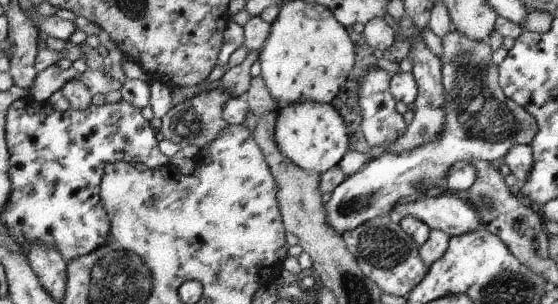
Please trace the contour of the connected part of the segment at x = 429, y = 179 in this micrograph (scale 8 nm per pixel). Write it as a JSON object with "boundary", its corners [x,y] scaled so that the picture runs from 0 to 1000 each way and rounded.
{"boundary":[[[805,102],[792,125],[792,184],[789,184],[792,289],[796,289],[796,428],[789,441],[789,461],[763,467],[738,493],[720,500],[692,500],[679,520],[663,526],[649,566],[627,576],[606,612],[584,655],[588,727],[593,750],[602,750],[609,770],[631,760],[649,737],[670,724],[674,711],[701,711],[699,697],[715,678],[720,658],[762,645],[778,625],[797,625],[796,605],[808,553],[824,530],[860,526],[882,533],[910,510],[925,474],[952,477],[964,444],[964,401],[935,349],[923,342],[894,280],[894,227],[882,204],[882,164],[866,135],[846,132],[830,109]]]}

